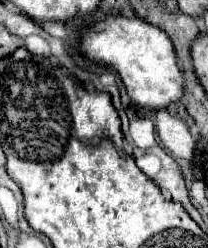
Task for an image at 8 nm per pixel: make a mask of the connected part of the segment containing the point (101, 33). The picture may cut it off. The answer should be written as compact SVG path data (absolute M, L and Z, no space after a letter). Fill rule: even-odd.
M109 16L105 22L85 30L81 34L79 46L89 60L111 66L125 82L129 98L137 106L147 108L149 112L169 108L171 104L177 104L183 98L185 80L177 64L175 46L161 28L155 28L139 18Z

